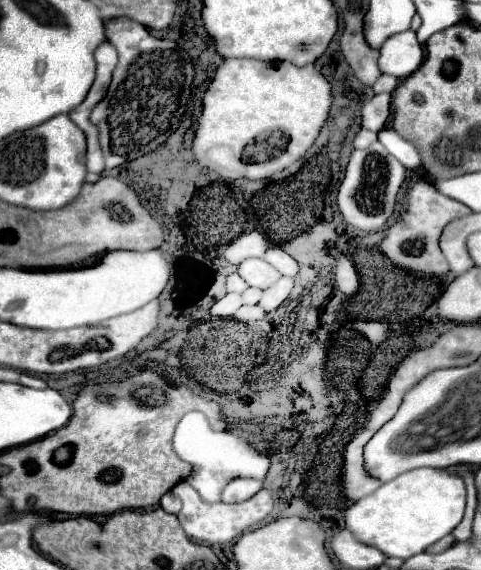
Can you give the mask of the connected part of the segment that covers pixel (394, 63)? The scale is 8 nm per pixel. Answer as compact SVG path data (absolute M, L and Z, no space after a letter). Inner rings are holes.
M403 31L389 37L379 49L379 69L383 75L397 79L409 77L423 61L423 49L413 31Z

